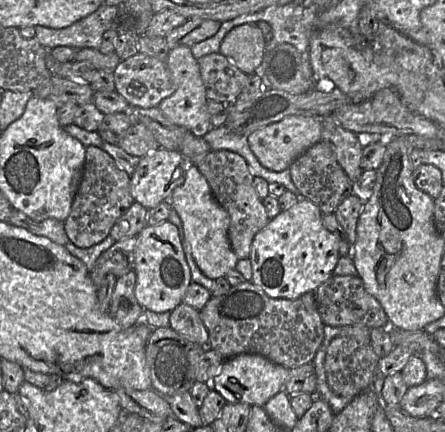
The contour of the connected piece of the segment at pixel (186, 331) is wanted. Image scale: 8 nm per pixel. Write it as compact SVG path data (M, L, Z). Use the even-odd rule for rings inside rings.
M181 302L170 312L170 327L188 340L210 347L208 331L201 319L200 311Z

